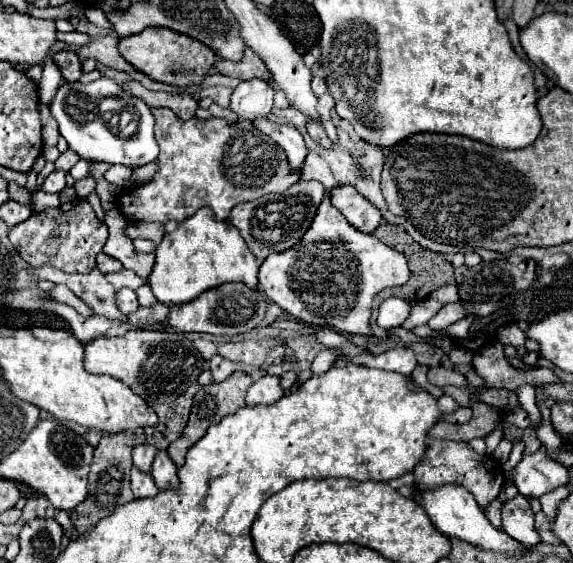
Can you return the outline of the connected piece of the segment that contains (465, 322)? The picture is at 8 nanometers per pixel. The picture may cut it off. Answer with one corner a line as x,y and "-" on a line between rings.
471,314
469,318
463,318
463,320
459,320
459,322
455,322
455,326
449,326
449,328
445,330
445,334
451,334
451,336
455,336
455,338
465,338
473,320
475,320
475,314

